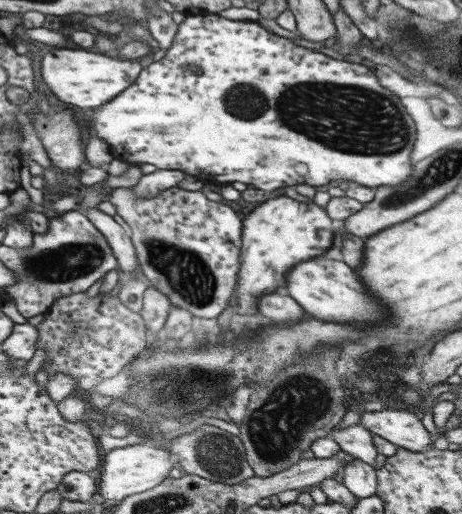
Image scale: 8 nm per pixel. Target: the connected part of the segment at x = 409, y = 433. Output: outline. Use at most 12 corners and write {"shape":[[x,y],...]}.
{"shape":[[367,411],[360,424],[397,448],[431,447],[431,435],[407,411]]}

